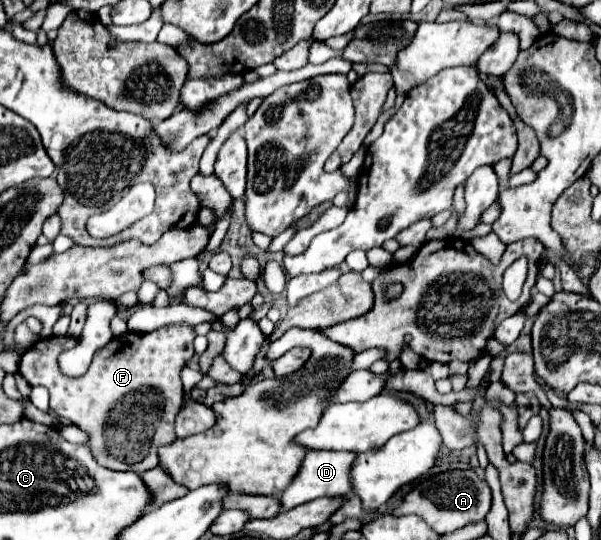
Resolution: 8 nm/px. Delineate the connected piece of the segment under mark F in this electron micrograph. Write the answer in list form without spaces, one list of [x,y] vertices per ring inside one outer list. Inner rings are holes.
[[[170,324],[158,330],[138,334],[126,332],[124,336],[112,338],[104,348],[94,354],[90,370],[80,378],[68,378],[60,374],[58,368],[58,354],[68,350],[72,344],[78,342],[74,336],[48,336],[36,342],[20,360],[18,372],[26,378],[30,386],[44,386],[50,392],[50,410],[78,426],[88,434],[88,446],[92,450],[94,460],[108,468],[108,470],[130,470],[142,474],[150,468],[158,466],[156,448],[162,444],[170,444],[176,440],[174,434],[174,418],[184,402],[182,378],[180,370],[188,364],[194,356],[194,326],[190,324]]]

